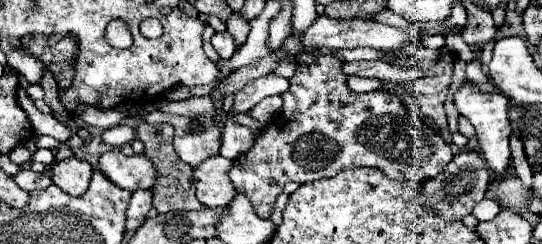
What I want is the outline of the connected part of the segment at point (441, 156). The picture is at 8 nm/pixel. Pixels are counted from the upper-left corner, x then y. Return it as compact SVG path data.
M319 57L319 63L311 67L297 67L297 73L289 79L291 87L287 93L283 93L283 109L281 109L281 121L271 123L265 127L265 131L257 137L255 145L247 155L241 155L233 161L229 169L229 179L233 181L235 189L249 197L253 203L253 209L257 217L269 219L271 211L275 207L275 199L283 191L287 181L307 183L317 181L323 177L335 177L343 169L351 169L357 165L365 167L377 167L383 169L391 179L411 179L411 181L423 181L427 177L439 175L453 159L451 145L429 125L425 125L421 119L417 119L401 105L399 97L389 95L385 91L375 93L355 93L347 89L347 79L343 73L339 73L341 63L335 59Z

